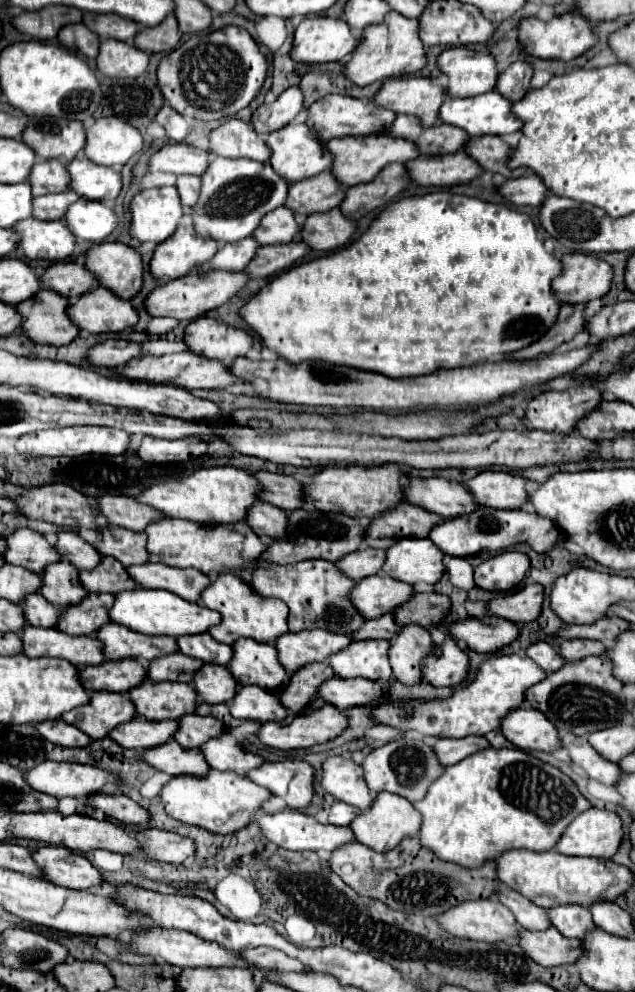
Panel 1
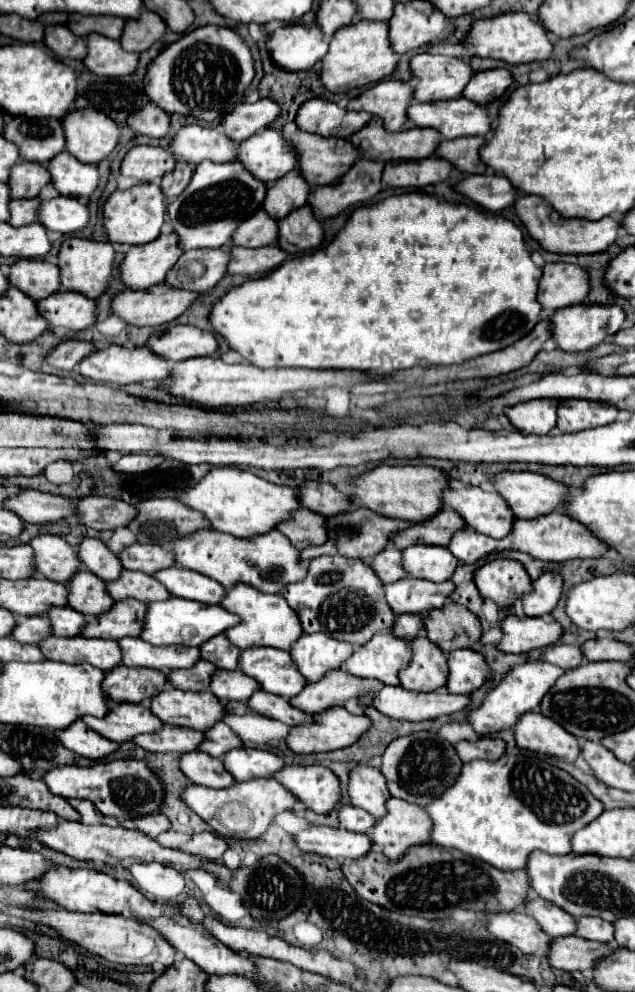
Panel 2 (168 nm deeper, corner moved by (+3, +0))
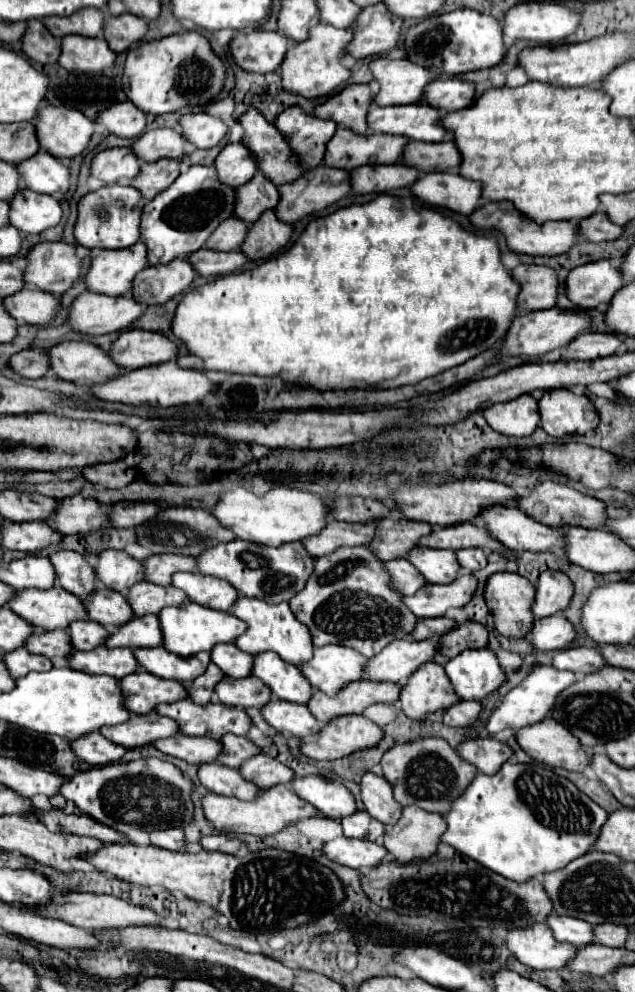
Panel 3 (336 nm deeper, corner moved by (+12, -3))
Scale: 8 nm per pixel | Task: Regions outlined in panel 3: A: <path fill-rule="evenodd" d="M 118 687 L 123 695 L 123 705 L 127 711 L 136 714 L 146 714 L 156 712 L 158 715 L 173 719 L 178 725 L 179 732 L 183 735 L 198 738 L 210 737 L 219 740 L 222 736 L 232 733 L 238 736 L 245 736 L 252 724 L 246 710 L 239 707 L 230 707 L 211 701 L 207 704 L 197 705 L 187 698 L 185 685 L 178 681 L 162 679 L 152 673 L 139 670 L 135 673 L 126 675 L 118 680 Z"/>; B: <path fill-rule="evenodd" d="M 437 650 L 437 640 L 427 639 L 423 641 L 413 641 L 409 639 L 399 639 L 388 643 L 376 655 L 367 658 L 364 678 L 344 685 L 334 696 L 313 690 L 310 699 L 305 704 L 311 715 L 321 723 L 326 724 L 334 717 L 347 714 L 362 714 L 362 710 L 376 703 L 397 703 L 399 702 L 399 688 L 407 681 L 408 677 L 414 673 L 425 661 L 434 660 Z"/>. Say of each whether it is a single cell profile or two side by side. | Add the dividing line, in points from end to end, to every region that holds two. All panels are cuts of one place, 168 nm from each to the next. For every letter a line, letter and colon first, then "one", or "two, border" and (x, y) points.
A: two, border (186, 698), (180, 698), (173, 702), (161, 702), (154, 708), (155, 711)
B: two, border (364, 678), (395, 682), (400, 686)

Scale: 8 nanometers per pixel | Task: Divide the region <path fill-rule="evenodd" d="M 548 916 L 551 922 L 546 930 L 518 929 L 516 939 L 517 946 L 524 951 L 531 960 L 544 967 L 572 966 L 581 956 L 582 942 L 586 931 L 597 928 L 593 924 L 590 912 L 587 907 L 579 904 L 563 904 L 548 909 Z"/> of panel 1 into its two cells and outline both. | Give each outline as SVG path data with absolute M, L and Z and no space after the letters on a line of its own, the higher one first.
M563 904L548 909L551 925L565 938L584 939L586 931L597 928L587 907Z
M552 925L541 931L519 928L515 942L526 956L544 967L572 966L581 956L581 939L565 938Z

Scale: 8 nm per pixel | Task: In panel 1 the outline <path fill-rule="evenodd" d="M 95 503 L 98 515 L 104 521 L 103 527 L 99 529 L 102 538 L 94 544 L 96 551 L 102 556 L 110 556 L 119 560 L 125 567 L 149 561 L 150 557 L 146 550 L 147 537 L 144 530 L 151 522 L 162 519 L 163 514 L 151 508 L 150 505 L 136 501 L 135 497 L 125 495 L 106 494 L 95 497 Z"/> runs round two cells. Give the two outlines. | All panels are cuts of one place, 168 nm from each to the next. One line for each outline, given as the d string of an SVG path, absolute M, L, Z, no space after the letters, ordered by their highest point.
M106 494L95 497L95 503L104 524L121 526L133 532L144 532L148 524L163 518L161 512L150 505L141 504L135 497Z
M104 524L99 532L102 538L94 544L94 547L102 556L113 557L125 567L144 564L150 560L146 550L145 532L133 532L111 524Z

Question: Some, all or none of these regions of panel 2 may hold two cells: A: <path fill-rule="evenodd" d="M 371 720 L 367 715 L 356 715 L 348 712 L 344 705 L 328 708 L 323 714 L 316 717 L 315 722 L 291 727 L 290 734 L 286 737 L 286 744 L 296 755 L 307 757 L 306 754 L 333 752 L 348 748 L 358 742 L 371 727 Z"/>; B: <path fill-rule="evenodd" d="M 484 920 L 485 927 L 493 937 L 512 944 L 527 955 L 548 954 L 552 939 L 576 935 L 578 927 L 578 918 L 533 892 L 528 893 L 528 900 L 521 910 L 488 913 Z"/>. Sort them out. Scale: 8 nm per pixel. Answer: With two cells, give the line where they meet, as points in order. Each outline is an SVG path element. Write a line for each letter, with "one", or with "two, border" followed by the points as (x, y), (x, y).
A: one
B: two, border (521, 910), (530, 915), (551, 939)

